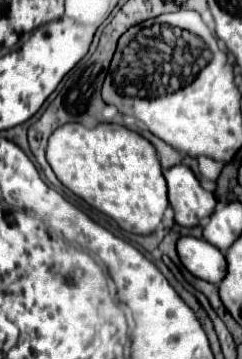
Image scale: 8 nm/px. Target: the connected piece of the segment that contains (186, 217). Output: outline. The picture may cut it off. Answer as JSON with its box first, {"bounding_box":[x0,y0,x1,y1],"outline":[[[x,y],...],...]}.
{"bounding_box":[165,165,215,227],"outline":[[[175,165],[165,171],[169,187],[169,205],[175,211],[175,221],[183,227],[197,227],[201,219],[215,209],[215,195],[205,191],[195,173],[185,165]]]}

